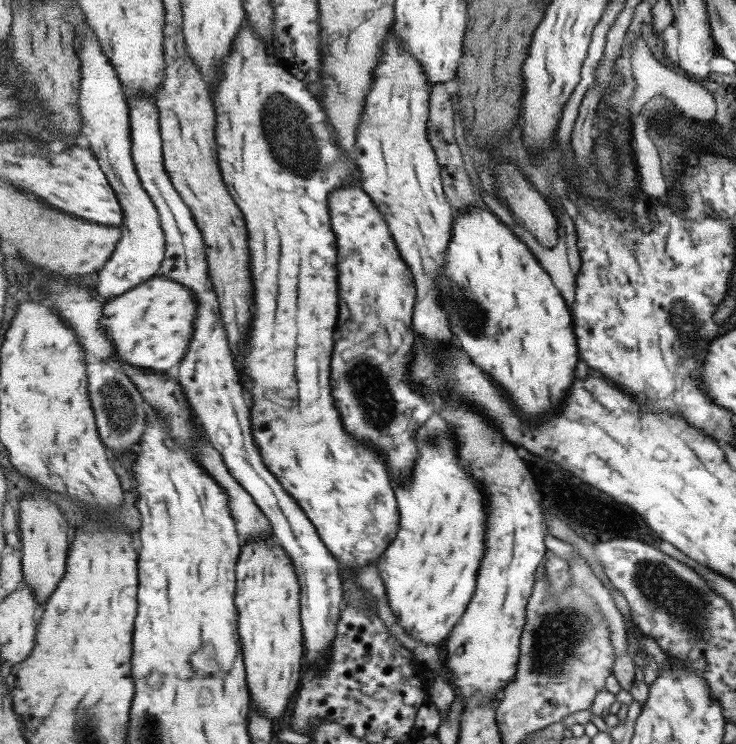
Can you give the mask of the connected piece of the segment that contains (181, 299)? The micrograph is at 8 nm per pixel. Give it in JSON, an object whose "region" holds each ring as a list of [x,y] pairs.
{"region":[[[158,274],[125,294],[105,300],[103,330],[113,340],[117,360],[135,368],[162,373],[182,364],[195,334],[199,300],[195,294],[169,278]]]}

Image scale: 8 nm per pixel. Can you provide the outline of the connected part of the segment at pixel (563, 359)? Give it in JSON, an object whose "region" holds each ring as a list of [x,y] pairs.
{"region":[[[485,205],[467,207],[461,213],[454,211],[454,214],[451,246],[446,251],[445,265],[437,273],[437,292],[449,314],[449,324],[455,334],[454,344],[463,347],[475,364],[505,389],[523,419],[535,421],[551,408],[557,408],[575,382],[575,368],[581,356],[574,330],[574,314],[561,288],[555,285],[529,246]]]}

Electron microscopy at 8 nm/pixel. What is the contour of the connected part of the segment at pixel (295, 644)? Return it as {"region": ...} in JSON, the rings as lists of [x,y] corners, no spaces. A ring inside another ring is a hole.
{"region":[[[275,536],[251,539],[245,547],[241,543],[241,556],[235,566],[238,576],[238,590],[235,590],[235,606],[238,606],[239,633],[242,636],[244,658],[246,660],[247,684],[251,691],[252,710],[275,720],[281,718],[299,686],[305,658],[305,638],[302,623],[302,588],[299,575],[291,555]]]}

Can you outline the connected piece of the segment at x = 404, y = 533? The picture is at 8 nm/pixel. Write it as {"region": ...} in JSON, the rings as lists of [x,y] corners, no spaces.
{"region":[[[436,412],[419,427],[415,438],[419,446],[415,471],[409,481],[394,482],[400,514],[399,534],[379,560],[379,569],[387,587],[391,609],[398,617],[404,636],[431,645],[449,638],[475,596],[479,568],[487,550],[489,501],[479,485],[479,479],[473,479],[471,469],[467,469],[467,461],[461,461],[455,431],[443,415]]]}

